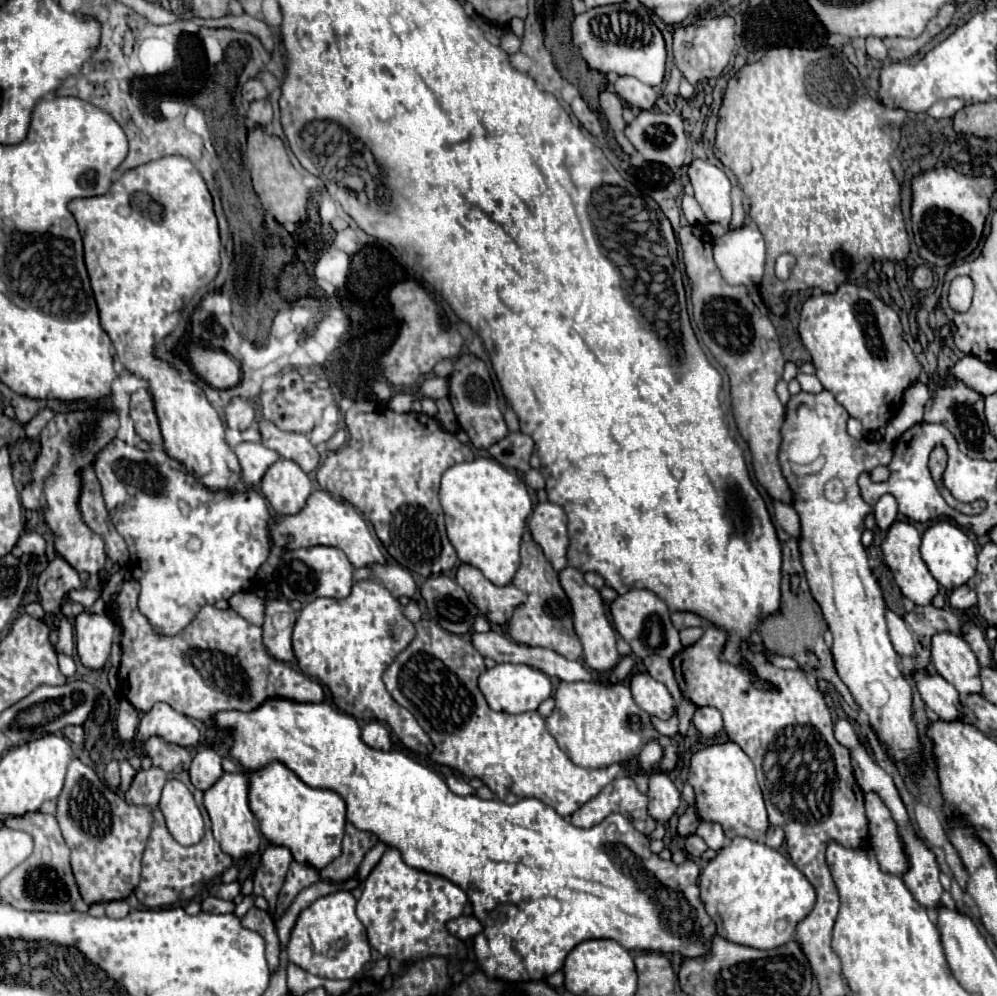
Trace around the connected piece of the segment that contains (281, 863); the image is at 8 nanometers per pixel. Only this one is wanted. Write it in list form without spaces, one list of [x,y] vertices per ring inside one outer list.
[[[270,845],[262,853],[260,867],[256,869],[252,897],[264,897],[268,901],[270,909],[274,909],[276,899],[278,899],[278,891],[286,879],[290,863],[292,863],[292,853],[286,847]]]

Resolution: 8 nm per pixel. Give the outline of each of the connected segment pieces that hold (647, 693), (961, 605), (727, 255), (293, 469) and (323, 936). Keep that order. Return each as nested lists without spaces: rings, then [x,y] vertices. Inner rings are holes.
[[[634,673],[630,677],[630,689],[632,689],[634,701],[646,713],[664,721],[676,715],[676,701],[668,693],[666,685],[652,679],[648,673]]]
[[[960,585],[960,587],[956,587],[956,589],[952,591],[952,595],[950,595],[950,605],[952,605],[954,609],[968,609],[968,607],[976,605],[976,593],[974,593],[970,587]]]
[[[754,223],[714,241],[714,261],[730,285],[758,287],[764,273],[764,253],[764,237]]]
[[[280,459],[276,465],[272,465],[272,469],[268,469],[260,489],[276,515],[282,517],[300,513],[312,495],[312,483],[308,475],[288,459]]]
[[[336,891],[316,899],[300,911],[286,945],[288,961],[326,979],[354,979],[370,961],[372,949],[362,921],[356,917],[356,899],[350,891]]]

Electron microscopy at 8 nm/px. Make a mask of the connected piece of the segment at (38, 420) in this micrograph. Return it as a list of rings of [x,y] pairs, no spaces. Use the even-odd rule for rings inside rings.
[[[44,409],[44,411],[40,411],[28,425],[26,425],[26,433],[32,437],[32,435],[38,435],[40,431],[42,431],[42,427],[50,421],[54,417],[54,413],[52,411],[48,411],[48,409]]]

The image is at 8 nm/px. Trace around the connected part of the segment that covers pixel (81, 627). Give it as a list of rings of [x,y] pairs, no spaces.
[[[82,611],[76,617],[76,653],[84,667],[102,669],[110,655],[116,625],[106,615]]]

